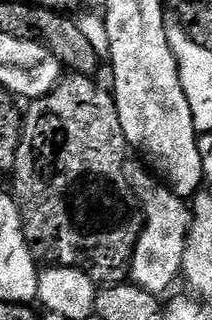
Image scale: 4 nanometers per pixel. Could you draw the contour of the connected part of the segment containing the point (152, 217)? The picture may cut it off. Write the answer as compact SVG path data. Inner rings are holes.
M147 170L144 171L138 172L136 176L133 174L130 179L144 217L144 230L140 233L136 250L132 252L130 260L130 266L132 266L130 279L136 286L160 297L163 296L163 291L168 291L175 285L176 279L178 283L181 278L182 257L186 253L190 207L169 187L164 186L159 178L153 177Z

